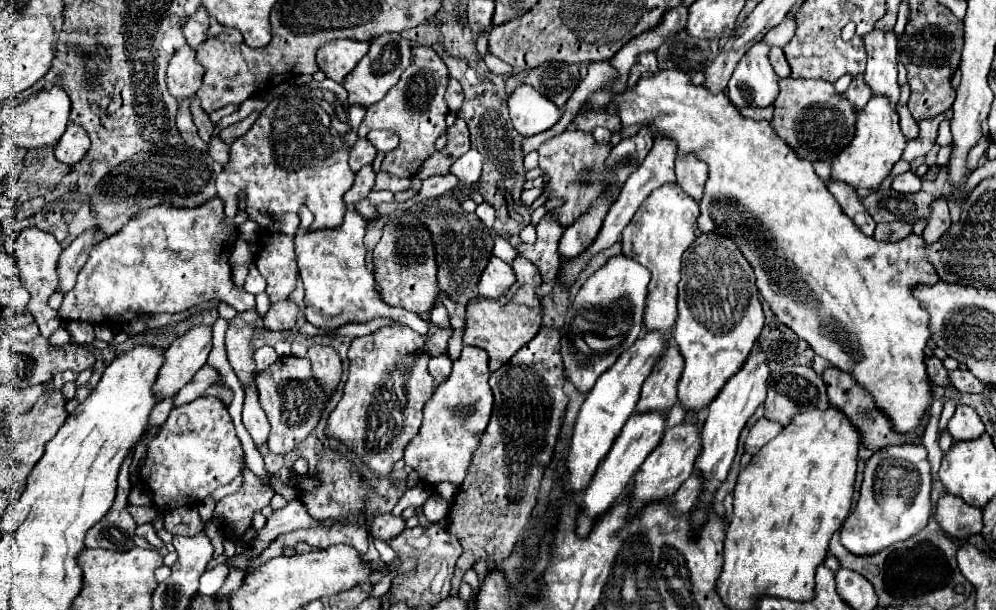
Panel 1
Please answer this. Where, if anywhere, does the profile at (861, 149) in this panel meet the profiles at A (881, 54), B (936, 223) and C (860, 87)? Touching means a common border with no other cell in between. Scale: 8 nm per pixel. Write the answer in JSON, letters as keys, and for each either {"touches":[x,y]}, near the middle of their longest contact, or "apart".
{"A":{"touches":[887,99]},"B":"apart","C":{"touches":[865,105]}}

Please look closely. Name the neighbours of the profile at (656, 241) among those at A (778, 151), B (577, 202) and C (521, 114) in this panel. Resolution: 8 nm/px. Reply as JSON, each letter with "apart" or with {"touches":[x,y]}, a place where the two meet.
{"A":{"touches":[698,215]},"B":"apart","C":"apart"}

